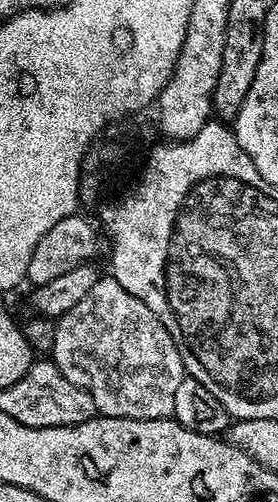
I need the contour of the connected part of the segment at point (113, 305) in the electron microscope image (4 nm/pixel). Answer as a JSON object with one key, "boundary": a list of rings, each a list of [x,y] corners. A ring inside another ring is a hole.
{"boundary":[[[100,278],[97,286],[93,286],[93,290],[89,290],[89,294],[73,306],[73,310],[58,317],[49,356],[61,374],[73,382],[73,386],[81,386],[81,390],[93,398],[98,415],[122,420],[165,420],[174,417],[173,398],[185,375],[181,354],[157,314],[153,314],[141,298],[129,294],[129,290],[113,278]]]}

